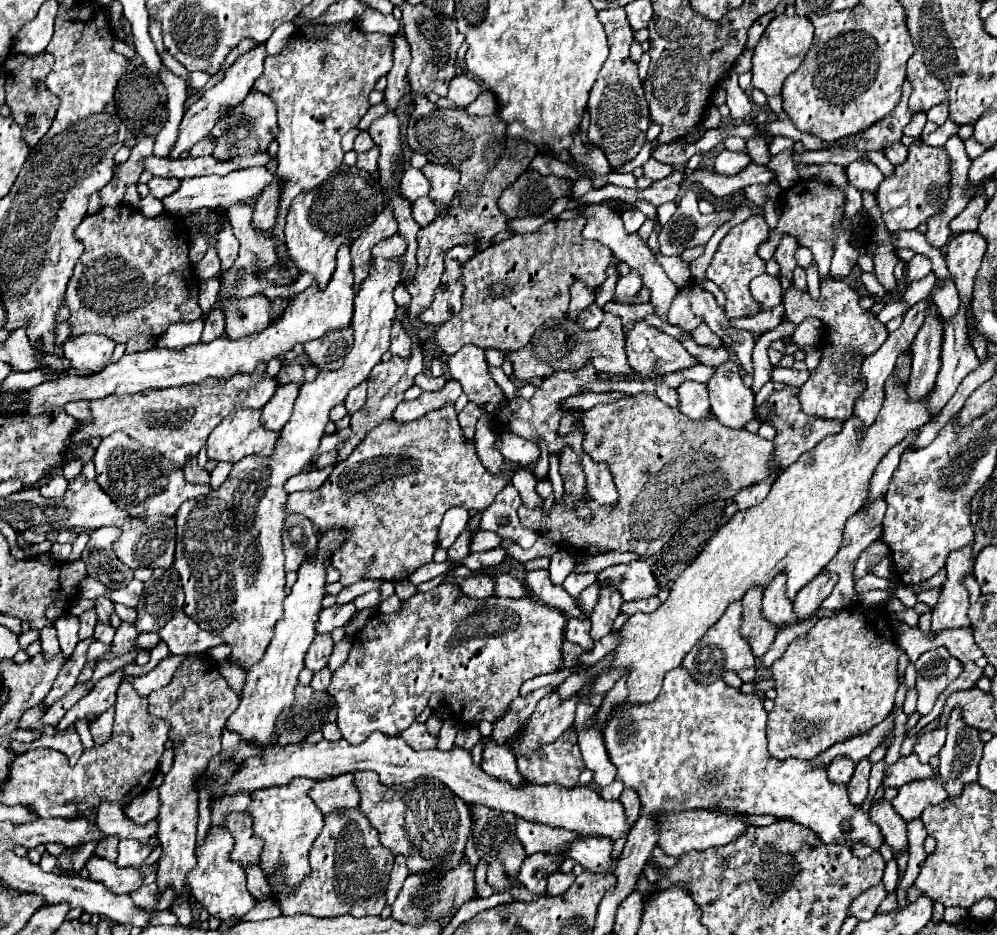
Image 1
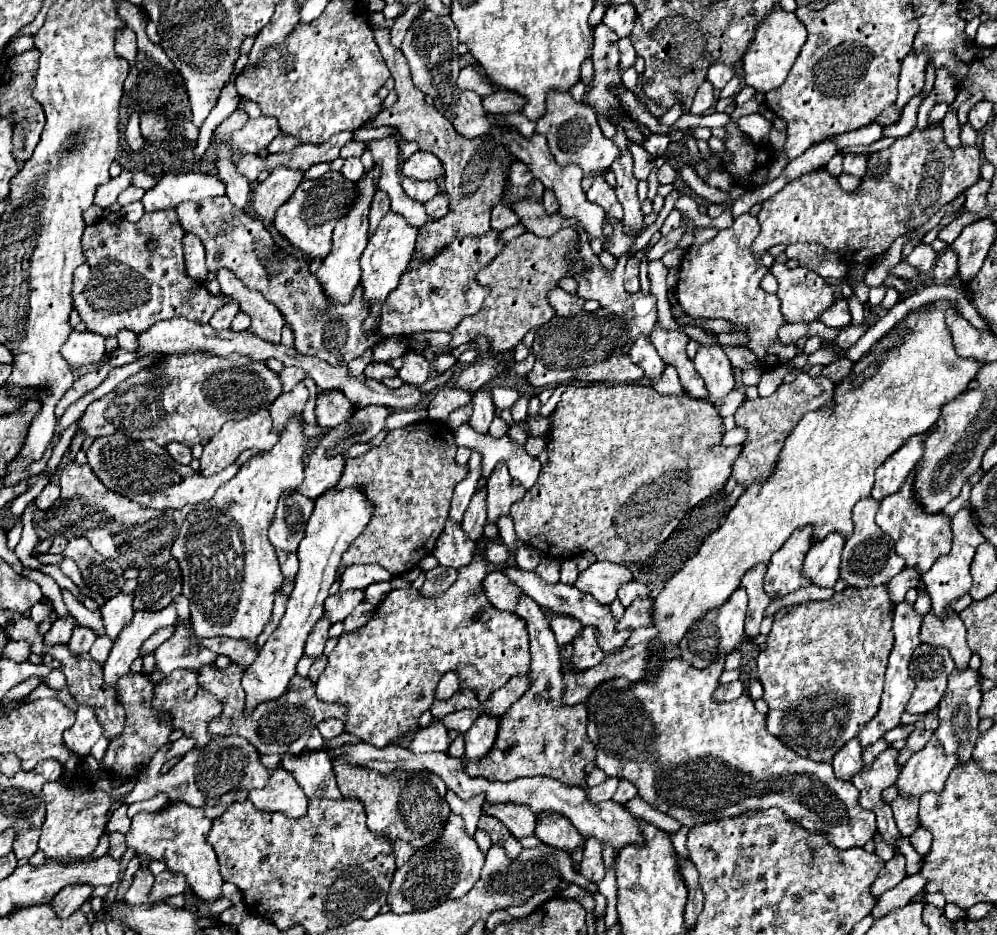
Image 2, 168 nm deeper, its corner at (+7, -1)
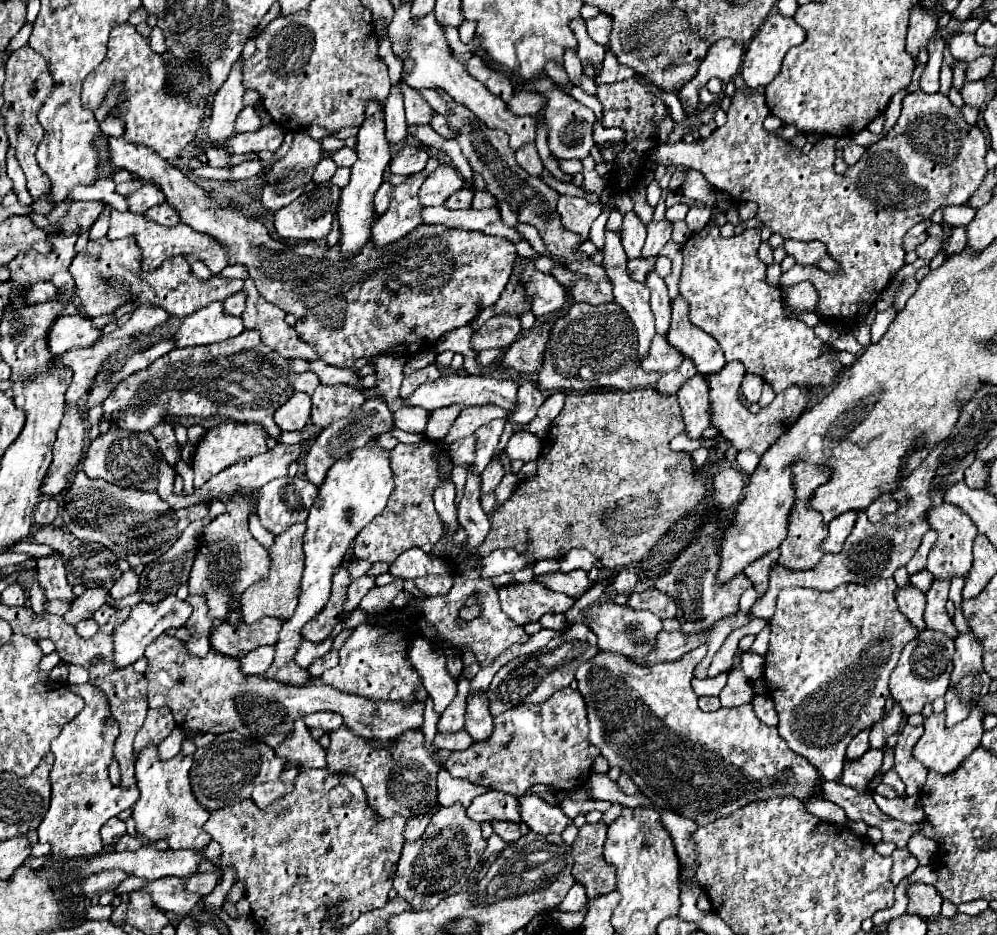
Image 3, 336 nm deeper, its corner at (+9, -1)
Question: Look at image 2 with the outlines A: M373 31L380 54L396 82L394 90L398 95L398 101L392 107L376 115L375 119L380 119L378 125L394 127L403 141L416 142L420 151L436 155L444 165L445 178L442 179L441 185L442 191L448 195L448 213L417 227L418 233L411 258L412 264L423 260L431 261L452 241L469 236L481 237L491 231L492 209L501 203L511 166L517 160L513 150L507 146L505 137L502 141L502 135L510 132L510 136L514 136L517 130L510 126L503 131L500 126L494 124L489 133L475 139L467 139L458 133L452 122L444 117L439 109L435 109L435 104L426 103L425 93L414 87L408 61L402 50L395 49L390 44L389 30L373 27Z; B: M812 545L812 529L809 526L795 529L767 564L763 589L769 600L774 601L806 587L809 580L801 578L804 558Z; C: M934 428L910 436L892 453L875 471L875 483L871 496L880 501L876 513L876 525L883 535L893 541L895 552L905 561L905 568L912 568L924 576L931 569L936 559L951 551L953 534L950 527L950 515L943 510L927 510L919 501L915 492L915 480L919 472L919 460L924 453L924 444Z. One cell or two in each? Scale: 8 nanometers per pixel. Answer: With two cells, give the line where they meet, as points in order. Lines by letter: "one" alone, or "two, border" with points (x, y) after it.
A: one
B: one
C: two, border (917, 462), (904, 478), (900, 487), (880, 501)

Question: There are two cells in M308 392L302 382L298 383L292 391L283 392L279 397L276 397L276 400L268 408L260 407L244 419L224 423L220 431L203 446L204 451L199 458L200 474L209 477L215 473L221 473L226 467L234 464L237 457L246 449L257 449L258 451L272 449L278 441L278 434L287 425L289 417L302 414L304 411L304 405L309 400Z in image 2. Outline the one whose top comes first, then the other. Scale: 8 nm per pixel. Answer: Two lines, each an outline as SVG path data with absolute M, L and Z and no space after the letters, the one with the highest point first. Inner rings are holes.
M301 382L292 391L283 392L276 397L276 400L267 408L271 415L272 433L279 434L287 425L291 415L302 414L304 405L309 400L308 392L307 387Z
M260 407L254 413L248 414L244 419L231 420L224 423L220 431L213 435L203 446L204 451L199 458L200 474L209 477L215 473L221 473L226 467L234 464L237 457L246 449L257 449L258 451L272 449L278 441L278 434L272 433L271 426L270 412L264 407Z

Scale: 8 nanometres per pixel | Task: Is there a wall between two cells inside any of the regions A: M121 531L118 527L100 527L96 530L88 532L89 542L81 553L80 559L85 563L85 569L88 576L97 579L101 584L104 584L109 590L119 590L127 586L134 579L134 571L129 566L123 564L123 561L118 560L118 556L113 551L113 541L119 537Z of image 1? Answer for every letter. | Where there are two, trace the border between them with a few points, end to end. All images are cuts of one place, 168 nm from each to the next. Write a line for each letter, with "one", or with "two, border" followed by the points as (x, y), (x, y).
A: one

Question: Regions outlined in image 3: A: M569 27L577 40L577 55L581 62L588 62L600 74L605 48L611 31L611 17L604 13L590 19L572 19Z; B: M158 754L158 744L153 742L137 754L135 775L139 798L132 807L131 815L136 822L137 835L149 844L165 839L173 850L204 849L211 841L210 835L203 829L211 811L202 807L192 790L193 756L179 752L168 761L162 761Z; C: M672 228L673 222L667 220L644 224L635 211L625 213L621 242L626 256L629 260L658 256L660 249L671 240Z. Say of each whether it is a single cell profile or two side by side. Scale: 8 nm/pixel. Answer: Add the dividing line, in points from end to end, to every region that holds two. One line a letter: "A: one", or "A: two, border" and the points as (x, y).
A: two, border (585, 20), (584, 26), (587, 34), (595, 42), (605, 47)
B: one
C: two, border (646, 224), (645, 241), (641, 251), (643, 257)

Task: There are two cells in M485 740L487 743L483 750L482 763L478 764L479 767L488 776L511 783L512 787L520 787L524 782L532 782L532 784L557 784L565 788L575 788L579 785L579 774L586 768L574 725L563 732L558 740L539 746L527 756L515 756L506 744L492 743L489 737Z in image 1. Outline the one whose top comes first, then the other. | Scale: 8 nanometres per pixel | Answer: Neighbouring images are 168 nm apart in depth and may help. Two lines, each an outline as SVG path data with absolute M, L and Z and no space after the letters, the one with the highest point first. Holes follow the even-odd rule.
M574 725L554 742L544 744L535 749L527 756L516 756L516 765L519 774L523 776L525 782L532 784L557 784L565 788L575 788L579 785L579 774L585 770L583 756L578 745L577 732Z
M489 737L485 740L487 743L483 750L482 763L478 764L479 767L492 778L511 783L512 787L520 787L525 781L519 774L513 751L506 747L506 744L490 742Z

